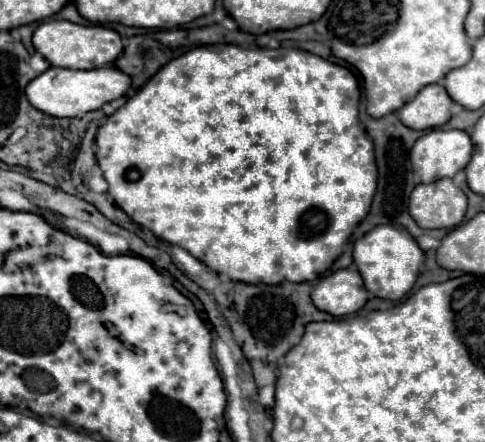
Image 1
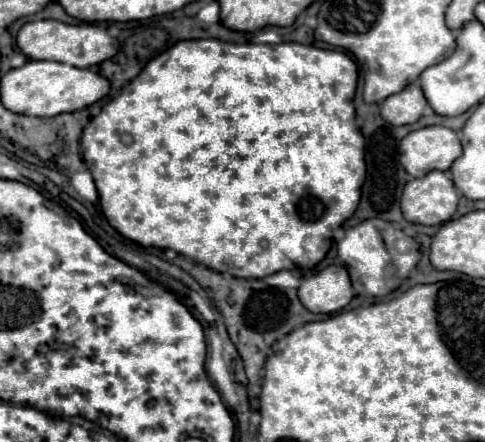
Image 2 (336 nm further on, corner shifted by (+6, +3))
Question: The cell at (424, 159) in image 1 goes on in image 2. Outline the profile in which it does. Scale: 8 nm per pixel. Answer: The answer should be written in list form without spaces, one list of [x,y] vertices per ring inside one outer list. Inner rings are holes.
[[[426,126],[410,132],[400,142],[400,164],[414,178],[432,170],[448,170],[462,154],[460,138],[444,126]]]

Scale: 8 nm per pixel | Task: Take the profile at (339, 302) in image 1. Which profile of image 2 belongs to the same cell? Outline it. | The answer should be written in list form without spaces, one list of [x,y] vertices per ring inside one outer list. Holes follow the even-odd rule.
[[[332,264],[320,272],[302,276],[298,298],[314,314],[334,314],[346,308],[354,298],[348,270],[342,264]]]

